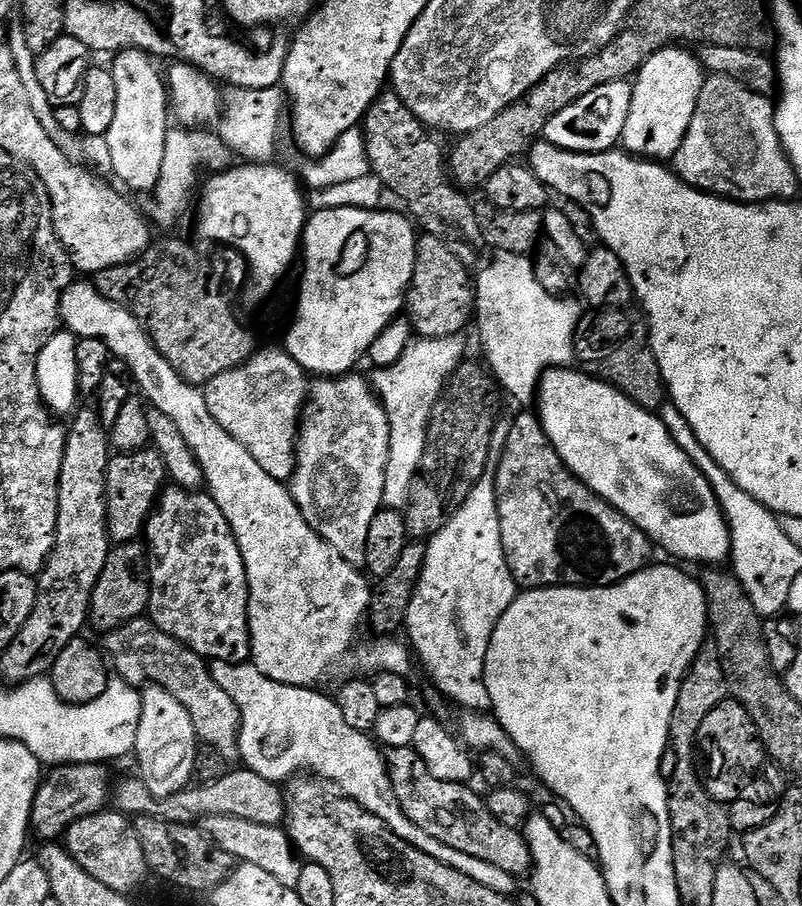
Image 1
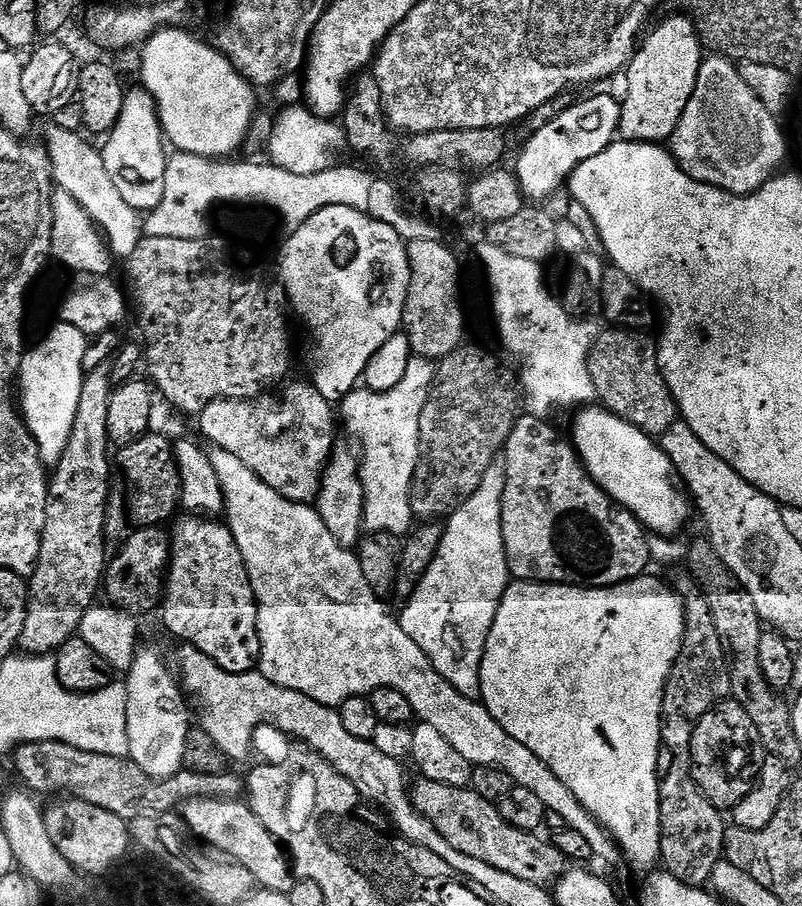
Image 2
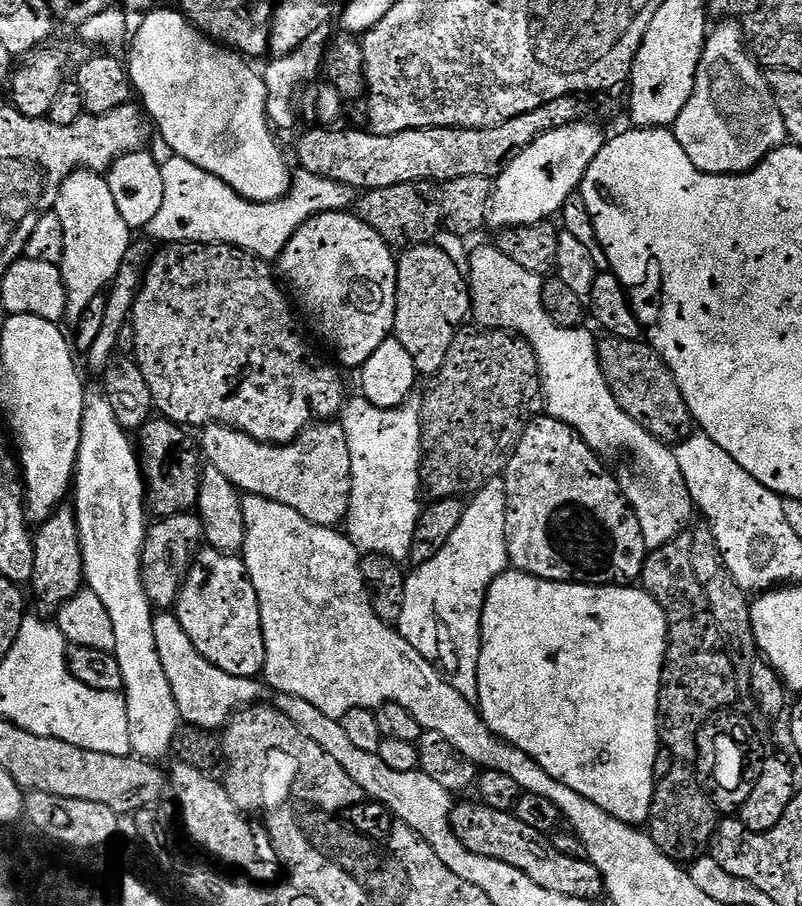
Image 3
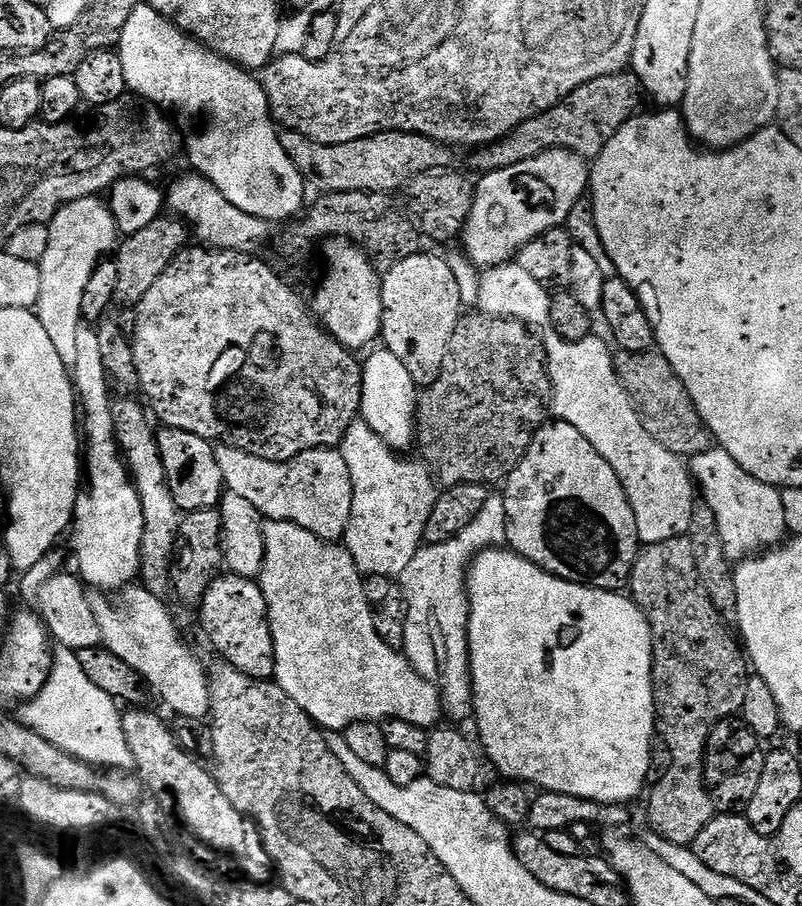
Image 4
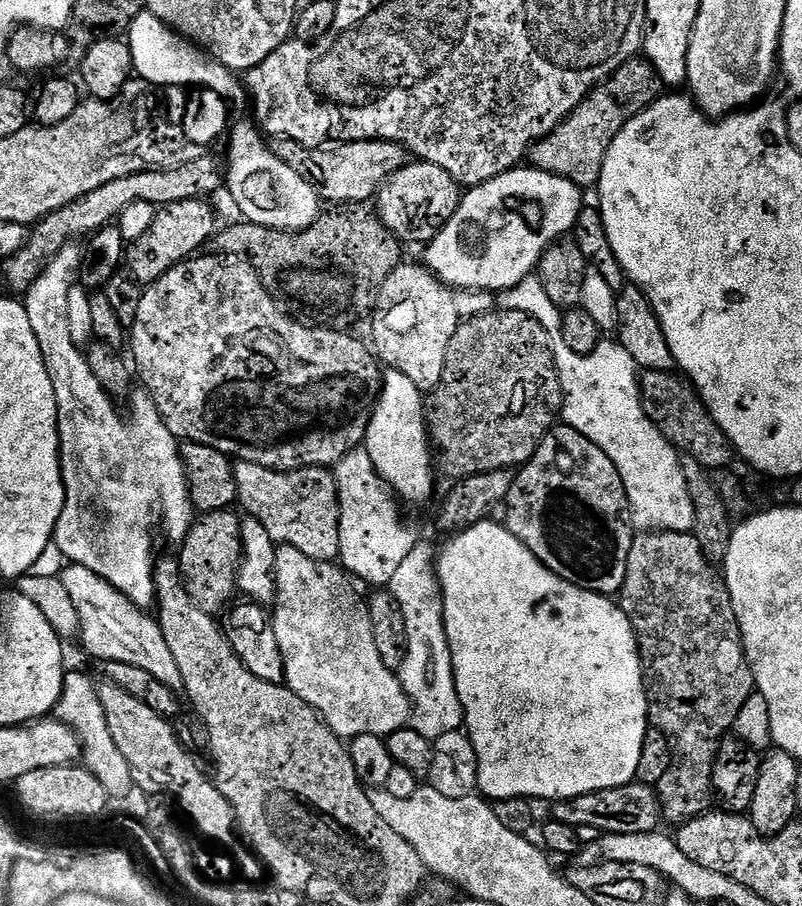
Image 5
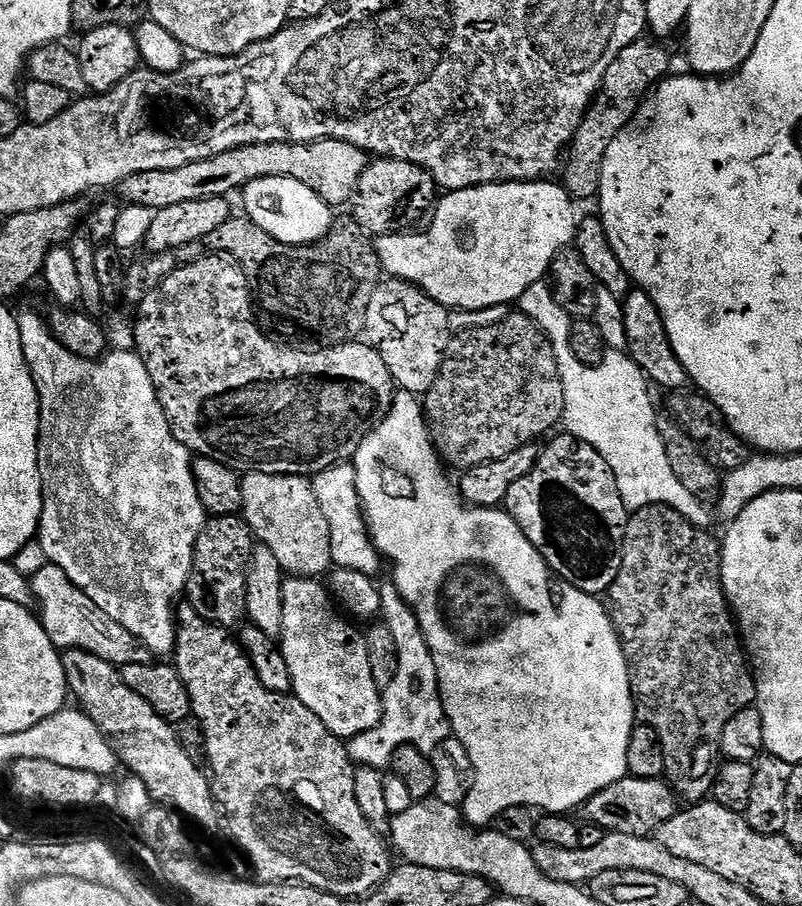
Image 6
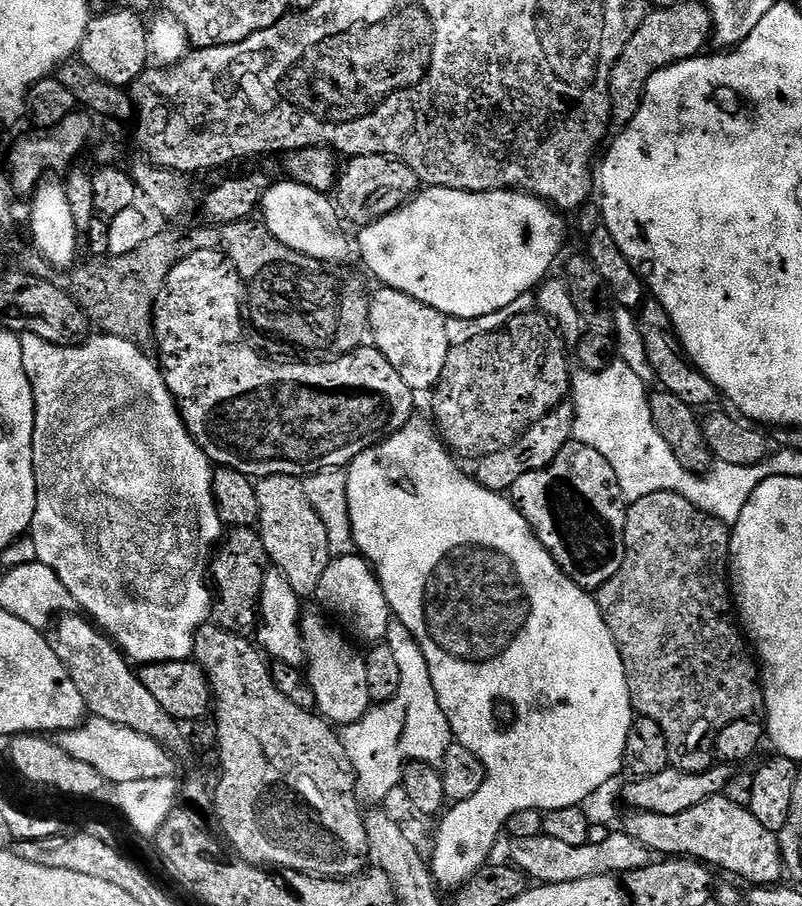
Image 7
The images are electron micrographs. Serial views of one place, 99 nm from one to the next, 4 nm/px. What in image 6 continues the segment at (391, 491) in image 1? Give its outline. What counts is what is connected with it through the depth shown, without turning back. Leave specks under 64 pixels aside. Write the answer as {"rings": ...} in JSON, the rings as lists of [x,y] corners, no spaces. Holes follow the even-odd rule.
{"rings":[[[351,463],[336,464],[324,472],[317,472],[312,480],[312,489],[322,506],[322,514],[332,531],[332,562],[337,569],[350,572],[361,572],[375,577],[380,568],[382,555],[373,543],[368,521],[360,501],[356,485],[356,470]]]}

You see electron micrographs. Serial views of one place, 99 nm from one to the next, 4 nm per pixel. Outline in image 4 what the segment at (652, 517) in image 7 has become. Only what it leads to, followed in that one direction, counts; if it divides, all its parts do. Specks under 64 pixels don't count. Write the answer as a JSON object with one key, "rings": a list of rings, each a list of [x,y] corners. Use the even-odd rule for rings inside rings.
{"rings":[[[687,535],[641,547],[632,567],[630,596],[643,610],[652,628],[652,693],[656,707],[656,732],[659,739],[670,746],[673,759],[666,778],[651,785],[647,793],[648,820],[655,835],[686,848],[695,842],[698,834],[702,834],[713,816],[717,815],[708,787],[704,784],[704,755],[713,728],[722,720],[733,719],[739,713],[742,702],[746,702],[750,664],[741,641],[734,635],[733,629],[731,632],[724,625],[727,624],[725,617],[721,616],[704,589],[694,562],[694,546]]]}

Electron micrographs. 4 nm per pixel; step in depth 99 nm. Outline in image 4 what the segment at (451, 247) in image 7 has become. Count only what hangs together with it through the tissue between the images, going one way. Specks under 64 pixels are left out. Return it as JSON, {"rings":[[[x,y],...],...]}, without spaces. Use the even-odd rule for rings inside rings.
{"rings":[[[554,148],[538,158],[518,162],[479,177],[470,218],[462,233],[463,251],[480,270],[515,261],[522,246],[550,230],[567,225],[570,210],[585,199],[590,188],[590,168],[581,157]]]}

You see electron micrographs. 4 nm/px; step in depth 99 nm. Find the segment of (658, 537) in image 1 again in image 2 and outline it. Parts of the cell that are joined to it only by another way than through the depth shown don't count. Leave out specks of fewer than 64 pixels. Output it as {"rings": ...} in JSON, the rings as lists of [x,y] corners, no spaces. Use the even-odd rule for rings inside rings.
{"rings":[[[584,406],[576,414],[576,421],[572,424],[570,440],[576,449],[576,455],[584,464],[584,469],[592,475],[592,481],[613,502],[622,505],[627,512],[635,514],[649,533],[660,538],[679,537],[681,535],[680,531],[687,526],[688,519],[694,516],[694,504],[689,493],[681,487],[682,481],[676,474],[676,468],[659,443],[653,437],[645,434],[638,426],[618,418],[603,406]]]}

